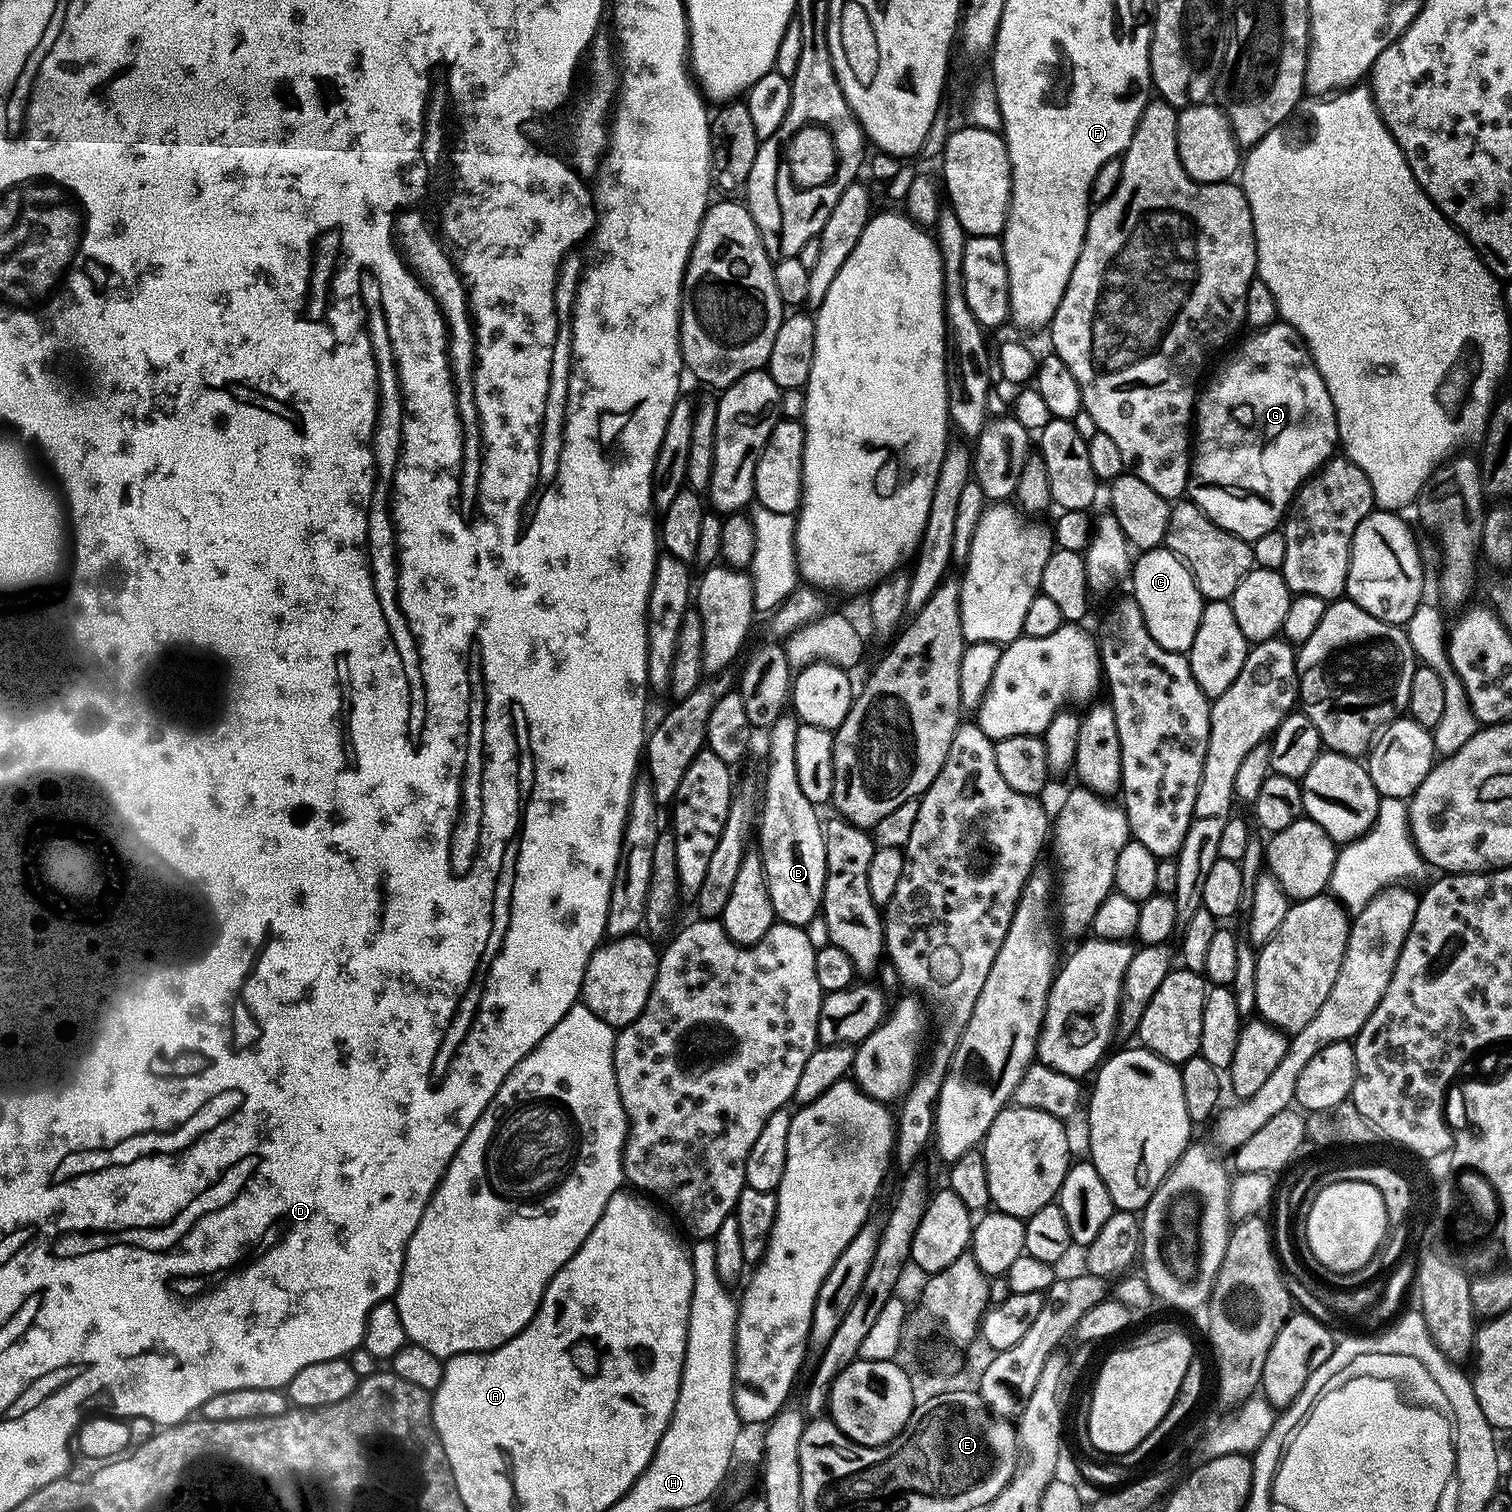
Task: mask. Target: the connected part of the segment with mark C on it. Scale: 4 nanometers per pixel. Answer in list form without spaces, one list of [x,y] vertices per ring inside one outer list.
[[[1149,548],[1141,551],[1139,555],[1132,568],[1130,592],[1136,597],[1142,610],[1146,630],[1150,630],[1150,638],[1154,638],[1158,646],[1171,652],[1186,654],[1194,642],[1194,634],[1198,634],[1198,622],[1202,618],[1206,603],[1200,595],[1196,579],[1192,577],[1188,565],[1169,548]]]

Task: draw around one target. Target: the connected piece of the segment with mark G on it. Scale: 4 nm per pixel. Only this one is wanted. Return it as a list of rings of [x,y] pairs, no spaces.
[[[1283,322],[1271,324],[1270,327],[1259,329],[1255,334],[1252,334],[1252,337],[1233,354],[1232,361],[1224,368],[1224,373],[1208,389],[1205,387],[1199,393],[1194,413],[1194,455],[1190,460],[1191,475],[1188,478],[1187,495],[1192,503],[1200,507],[1215,524],[1222,526],[1222,530],[1249,542],[1262,538],[1262,534],[1267,532],[1277,531],[1278,525],[1285,519],[1288,505],[1291,504],[1297,490],[1304,485],[1309,476],[1333,459],[1335,452],[1332,451],[1337,451],[1338,448],[1336,411],[1330,402],[1330,394],[1318,374],[1315,362],[1308,354],[1307,347],[1297,343],[1293,336],[1292,327]]]

